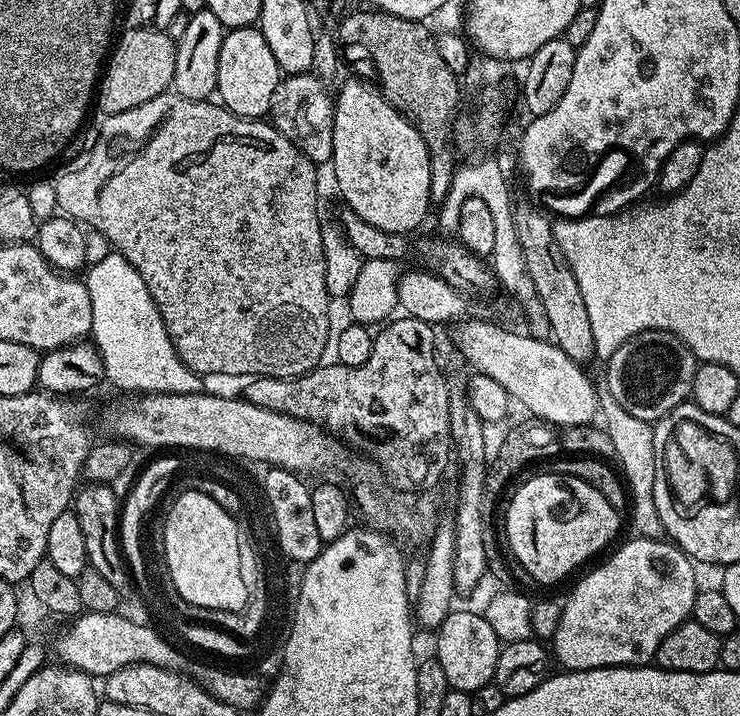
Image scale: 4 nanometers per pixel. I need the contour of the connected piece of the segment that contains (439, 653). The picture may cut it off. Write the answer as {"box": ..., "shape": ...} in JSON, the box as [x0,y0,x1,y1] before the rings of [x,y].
{"box":[434,610,502,693],"shape":[[[453,610],[435,633],[436,652],[434,658],[446,674],[449,689],[454,692],[473,693],[482,686],[493,683],[498,666],[498,654],[502,641],[494,634],[490,622],[479,612]]]}

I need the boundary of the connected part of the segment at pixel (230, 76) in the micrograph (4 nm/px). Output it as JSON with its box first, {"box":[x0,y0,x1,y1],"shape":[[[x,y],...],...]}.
{"box":[216,27,282,116],"shape":[[[259,27],[233,28],[225,31],[222,50],[218,54],[216,92],[219,103],[236,116],[264,116],[272,111],[272,100],[282,83],[282,73],[266,38]]]}

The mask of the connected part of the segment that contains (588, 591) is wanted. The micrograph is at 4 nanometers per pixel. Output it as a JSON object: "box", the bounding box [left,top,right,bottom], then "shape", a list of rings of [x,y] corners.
{"box":[550,539,698,672],"shape":[[[635,539],[622,545],[589,576],[582,577],[564,609],[559,609],[550,637],[550,652],[561,669],[585,672],[591,668],[651,665],[662,638],[691,617],[698,591],[693,561],[677,555],[676,572],[671,572],[660,565],[649,541]]]}

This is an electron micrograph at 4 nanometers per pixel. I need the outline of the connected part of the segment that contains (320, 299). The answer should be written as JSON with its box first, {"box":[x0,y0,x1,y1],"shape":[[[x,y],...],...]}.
{"box":[54,94,330,380],"shape":[[[165,94],[158,98],[150,98],[150,102],[142,102],[142,106],[134,106],[130,110],[107,117],[108,128],[101,130],[100,137],[97,138],[96,145],[93,146],[92,153],[88,156],[88,161],[81,168],[72,168],[69,172],[62,173],[57,180],[54,180],[56,203],[63,215],[79,222],[81,225],[106,234],[106,238],[111,242],[113,249],[123,255],[126,262],[141,275],[142,282],[147,286],[153,304],[160,312],[161,320],[165,324],[165,330],[172,340],[173,348],[177,352],[178,358],[190,371],[199,373],[204,378],[209,378],[209,376],[244,376],[243,378],[273,376],[278,380],[294,380],[298,376],[307,376],[308,373],[315,372],[317,368],[321,367],[322,361],[325,359],[325,357],[323,358],[324,347],[327,344],[329,347],[330,344],[330,332],[328,336],[328,302],[330,302],[330,295],[326,286],[326,278],[324,277],[323,244],[322,234],[320,233],[322,216],[321,213],[316,213],[317,165],[312,163],[294,143],[281,134],[276,136],[277,140],[273,144],[243,144],[240,140],[220,140],[215,126],[208,124],[208,119],[216,112],[217,105],[213,104],[202,100],[187,100],[175,94]]]}

